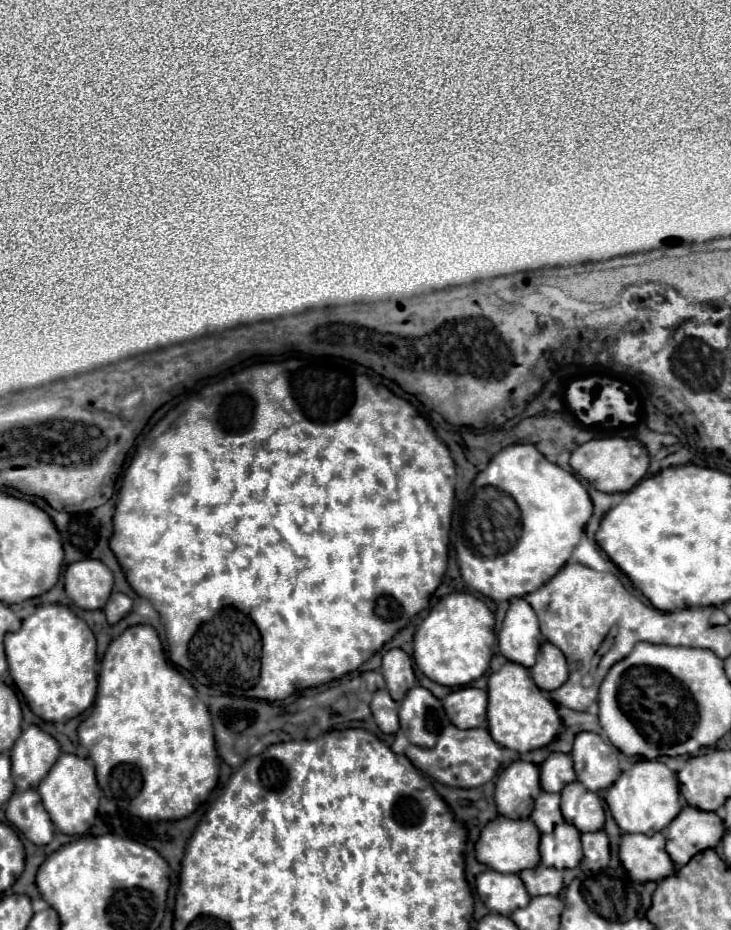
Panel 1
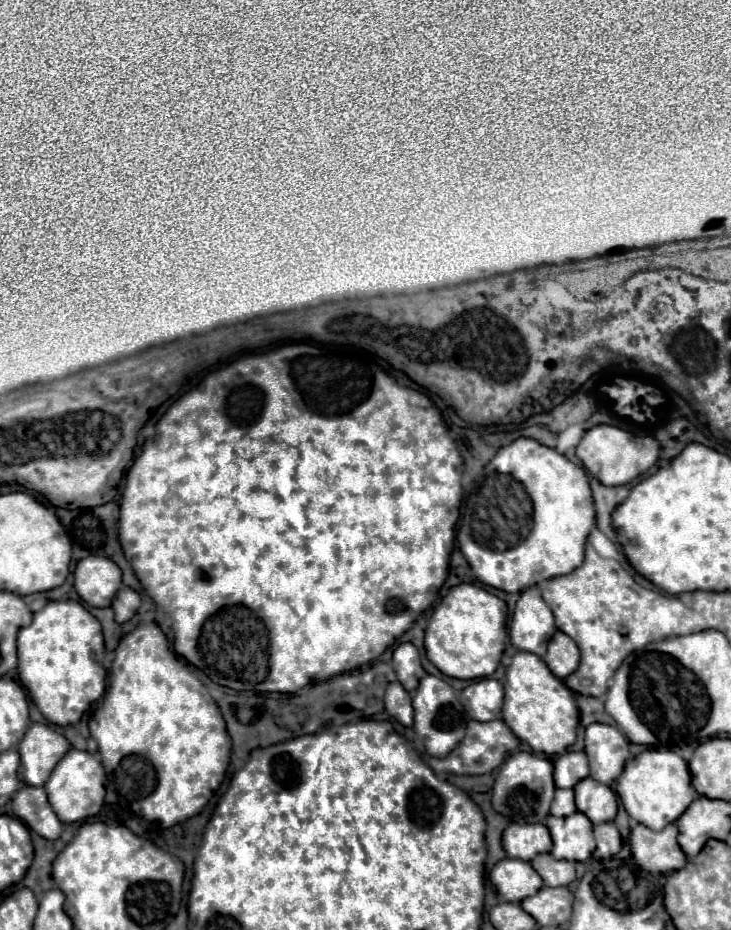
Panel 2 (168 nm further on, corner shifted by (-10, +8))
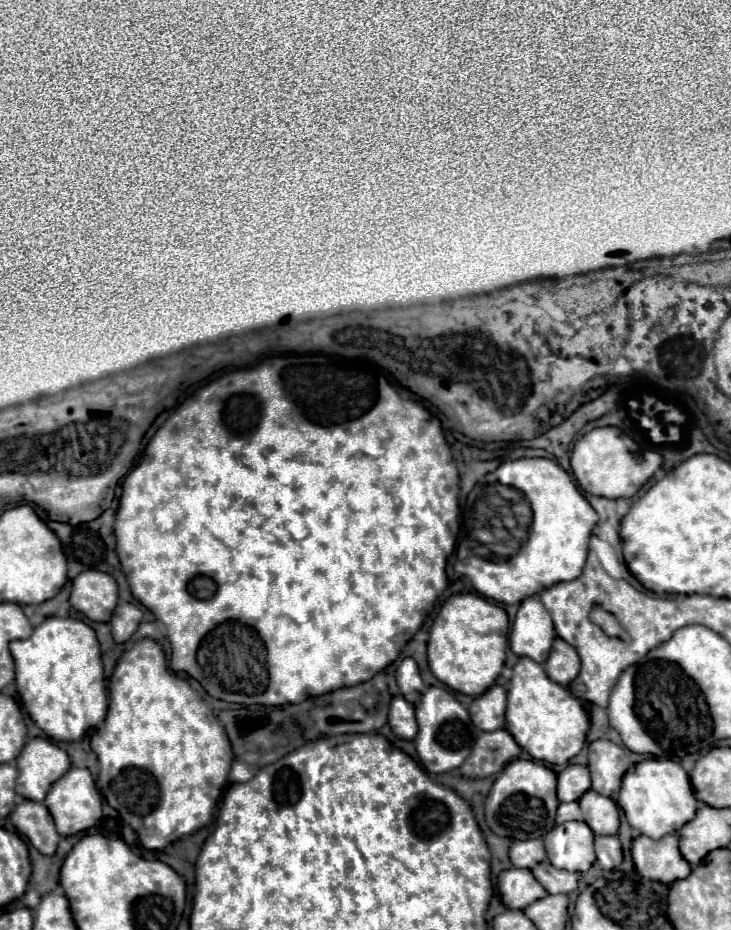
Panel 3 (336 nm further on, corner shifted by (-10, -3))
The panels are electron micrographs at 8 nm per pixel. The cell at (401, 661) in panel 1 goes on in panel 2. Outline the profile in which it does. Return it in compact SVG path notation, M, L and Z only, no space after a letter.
M405 642L399 644L393 652L393 670L399 678L399 682L403 684L403 688L407 692L413 692L419 684L419 680L425 676L425 670L421 666L421 658L419 652L413 644Z

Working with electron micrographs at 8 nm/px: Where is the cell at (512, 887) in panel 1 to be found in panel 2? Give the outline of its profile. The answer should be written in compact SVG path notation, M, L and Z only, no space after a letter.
M511 858L499 860L489 872L489 880L503 902L521 902L523 898L539 892L543 886L541 876L531 868L529 862Z

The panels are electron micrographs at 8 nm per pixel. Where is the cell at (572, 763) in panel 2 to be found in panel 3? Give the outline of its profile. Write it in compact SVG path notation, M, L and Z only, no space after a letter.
M569 765L559 773L557 797L559 801L579 801L579 797L591 789L589 769L583 765Z

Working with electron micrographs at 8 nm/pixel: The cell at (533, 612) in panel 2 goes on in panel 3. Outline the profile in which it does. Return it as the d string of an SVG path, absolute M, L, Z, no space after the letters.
M527 597L517 611L509 645L519 657L531 657L537 663L545 663L555 639L553 621L539 597Z

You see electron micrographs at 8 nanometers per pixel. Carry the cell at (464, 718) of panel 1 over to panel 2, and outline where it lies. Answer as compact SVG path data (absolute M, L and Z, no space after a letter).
M495 678L475 680L459 692L459 702L473 720L495 720L503 706L503 686Z

